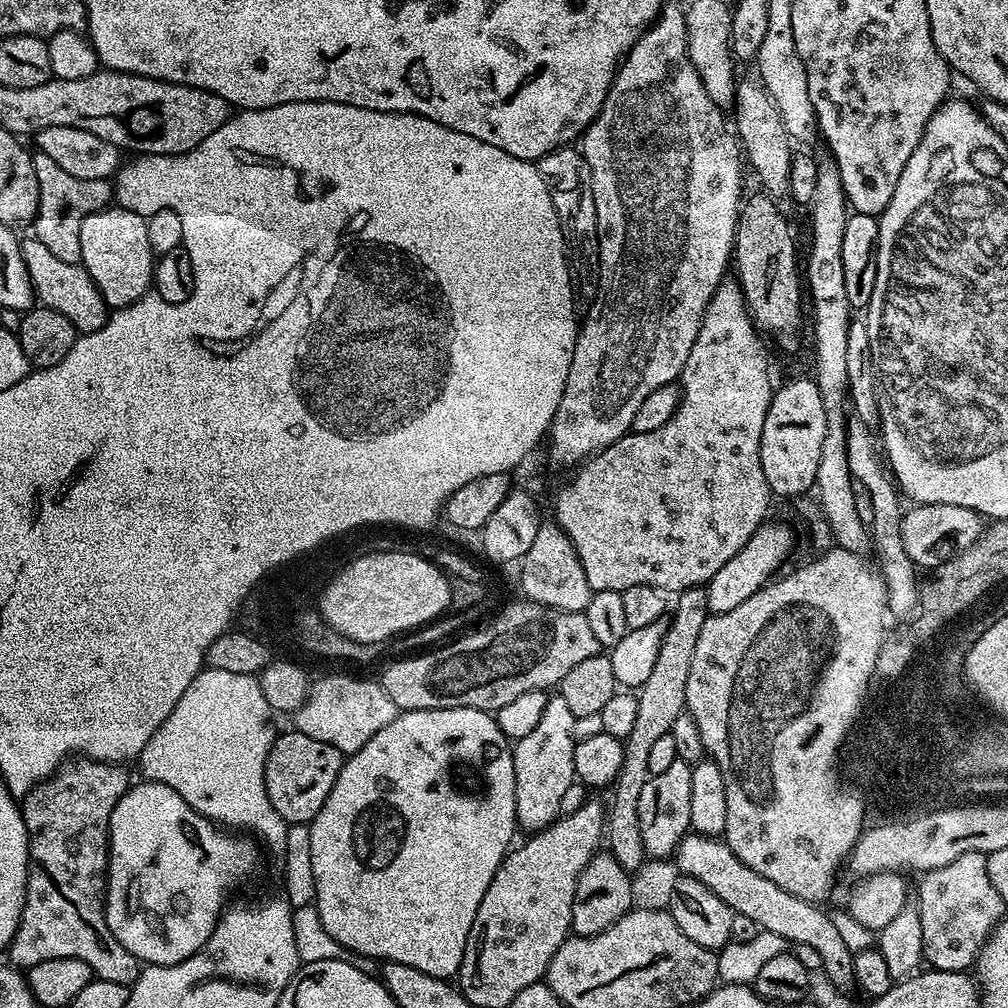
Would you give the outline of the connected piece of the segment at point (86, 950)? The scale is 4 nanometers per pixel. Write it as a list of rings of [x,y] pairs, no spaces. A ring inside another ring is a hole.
[[[77,755],[75,758],[69,758],[57,768],[54,775],[49,776],[41,784],[28,791],[27,796],[22,800],[22,811],[24,814],[24,825],[28,831],[28,850],[33,861],[36,860],[44,868],[29,867],[28,870],[28,895],[24,898],[24,909],[20,915],[20,929],[14,934],[11,944],[8,946],[6,953],[7,959],[11,961],[15,967],[21,970],[27,970],[38,966],[38,962],[47,962],[50,958],[82,958],[82,962],[86,962],[86,966],[90,966],[93,977],[97,980],[105,980],[106,982],[118,982],[119,984],[127,984],[129,986],[136,983],[142,971],[141,961],[135,960],[126,950],[126,946],[122,946],[122,942],[118,942],[118,938],[114,938],[114,934],[110,934],[110,926],[104,917],[104,905],[106,903],[106,873],[108,871],[108,857],[110,855],[110,837],[108,827],[110,826],[110,818],[114,814],[114,806],[118,806],[118,802],[128,791],[130,781],[124,773],[125,769],[118,764],[105,764],[102,760],[90,760],[86,756]]]

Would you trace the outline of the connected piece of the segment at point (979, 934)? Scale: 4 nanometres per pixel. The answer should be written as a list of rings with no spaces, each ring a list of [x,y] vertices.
[[[968,851],[954,862],[935,868],[921,877],[920,890],[916,905],[922,918],[922,940],[924,960],[935,971],[967,971],[976,961],[980,948],[988,940],[989,934],[1005,917],[1006,905],[1002,902],[998,890],[990,882],[988,857],[985,853]]]

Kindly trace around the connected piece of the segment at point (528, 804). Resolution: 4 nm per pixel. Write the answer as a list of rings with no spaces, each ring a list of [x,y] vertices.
[[[559,694],[549,695],[542,719],[526,738],[515,741],[512,749],[514,762],[514,802],[516,803],[516,823],[529,833],[547,828],[561,815],[560,803],[565,791],[576,780],[574,770],[574,750],[578,739],[576,732],[578,718],[570,714],[570,705]]]

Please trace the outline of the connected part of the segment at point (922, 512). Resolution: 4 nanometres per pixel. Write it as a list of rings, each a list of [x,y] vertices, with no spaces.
[[[917,504],[903,513],[898,527],[906,554],[920,570],[931,570],[950,562],[962,550],[966,550],[983,534],[985,517],[966,506],[953,504]]]

